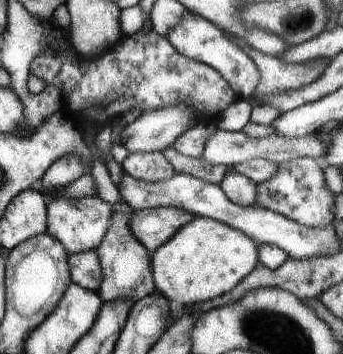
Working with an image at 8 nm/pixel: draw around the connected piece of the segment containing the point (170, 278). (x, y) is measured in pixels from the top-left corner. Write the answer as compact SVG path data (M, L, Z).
M194 217L188 224L182 225L163 245L150 254L150 270L155 291L165 296L175 306L191 306L217 297L230 291L258 263L257 244L242 231L205 217Z

